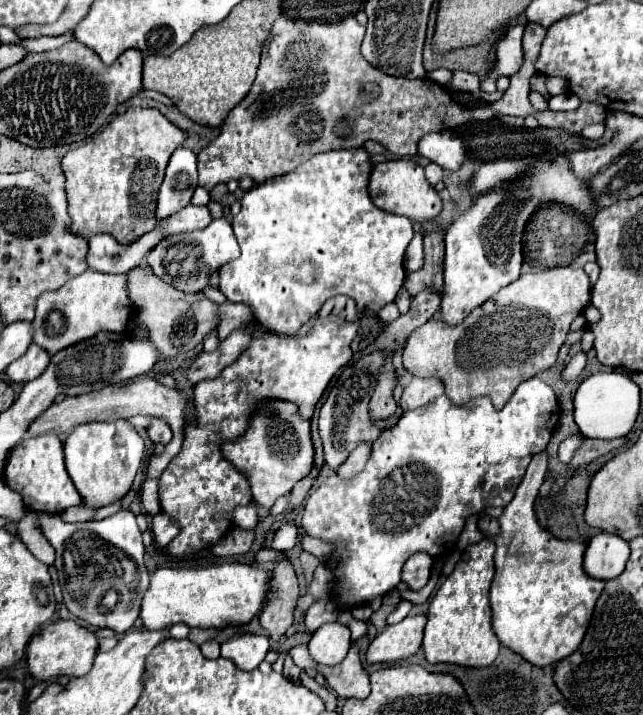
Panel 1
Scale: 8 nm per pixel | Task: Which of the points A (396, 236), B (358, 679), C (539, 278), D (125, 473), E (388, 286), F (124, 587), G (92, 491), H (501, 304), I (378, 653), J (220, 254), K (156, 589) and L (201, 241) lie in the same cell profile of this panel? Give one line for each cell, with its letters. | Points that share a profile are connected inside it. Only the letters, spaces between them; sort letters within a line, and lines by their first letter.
A E
B
C H
D G
F
I
J L
K

